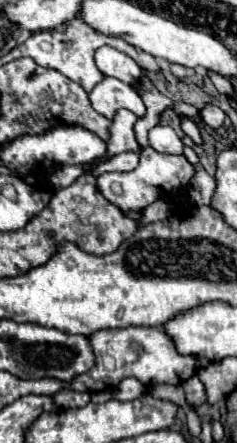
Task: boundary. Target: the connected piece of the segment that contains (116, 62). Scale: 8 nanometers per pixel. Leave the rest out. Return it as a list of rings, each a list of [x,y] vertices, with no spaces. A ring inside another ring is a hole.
[[[110,46],[98,48],[94,60],[96,60],[96,66],[104,74],[114,76],[114,78],[118,78],[118,80],[122,80],[126,84],[132,84],[132,86],[136,86],[140,82],[140,78],[146,76],[146,72],[130,56],[126,56],[120,50],[114,50]]]

